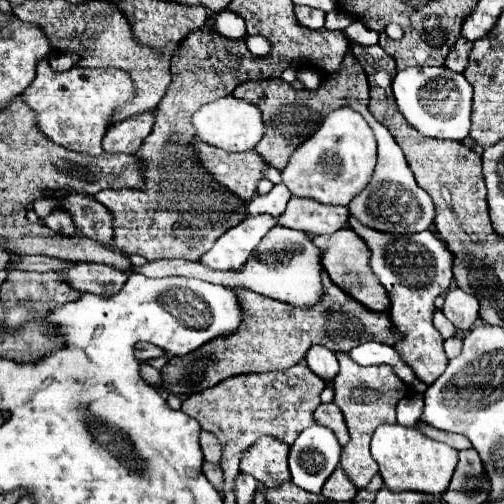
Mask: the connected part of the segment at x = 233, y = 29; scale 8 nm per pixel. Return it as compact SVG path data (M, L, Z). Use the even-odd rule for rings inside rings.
M222 8L220 12L210 12L212 18L212 30L220 36L238 40L246 36L246 26L240 24L240 16L230 12L228 8Z

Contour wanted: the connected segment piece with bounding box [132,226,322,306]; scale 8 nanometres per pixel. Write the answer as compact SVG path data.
M274 226L254 248L250 254L248 262L240 270L210 270L208 266L202 266L200 262L188 262L188 260L156 260L148 262L142 268L132 268L134 272L140 272L144 276L152 278L162 278L162 276L188 276L188 278L200 278L204 282L212 284L222 284L226 288L242 286L250 288L262 296L280 300L280 302L290 302L294 306L312 306L320 300L322 296L322 286L320 286L320 248L316 248L310 240L308 234L290 230L284 226Z

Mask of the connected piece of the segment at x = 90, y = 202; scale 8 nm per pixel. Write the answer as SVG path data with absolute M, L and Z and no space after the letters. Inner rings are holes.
M66 196L62 200L62 208L70 212L78 226L78 234L98 240L100 244L108 244L112 240L112 216L100 202L94 200L94 196Z

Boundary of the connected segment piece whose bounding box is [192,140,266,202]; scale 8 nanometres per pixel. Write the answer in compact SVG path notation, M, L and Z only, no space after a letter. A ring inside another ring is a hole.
M194 140L192 148L198 152L198 164L212 174L220 186L244 202L254 198L256 184L262 178L262 168L266 166L254 150L232 154L198 140Z

